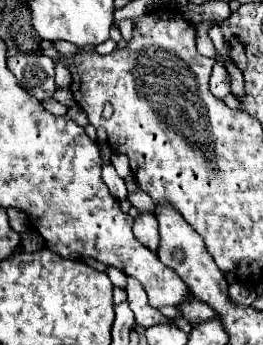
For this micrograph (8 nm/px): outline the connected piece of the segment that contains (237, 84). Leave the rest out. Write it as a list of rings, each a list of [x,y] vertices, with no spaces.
[[[216,55],[215,59],[224,64],[230,75],[231,93],[237,97],[242,96],[244,94],[244,78],[241,71],[233,63],[225,61],[219,55]]]

